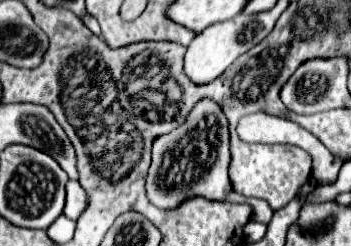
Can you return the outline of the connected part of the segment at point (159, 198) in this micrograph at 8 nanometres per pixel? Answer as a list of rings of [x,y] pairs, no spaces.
[[[211,100],[199,102],[185,118],[185,122],[171,130],[169,134],[159,136],[153,142],[153,162],[147,174],[145,192],[149,200],[161,210],[173,210],[177,204],[189,198],[205,198],[205,200],[221,200],[233,204],[249,204],[253,208],[253,222],[269,224],[273,210],[265,200],[245,198],[233,192],[227,166],[229,166],[229,130],[227,118],[223,116],[221,108]]]

